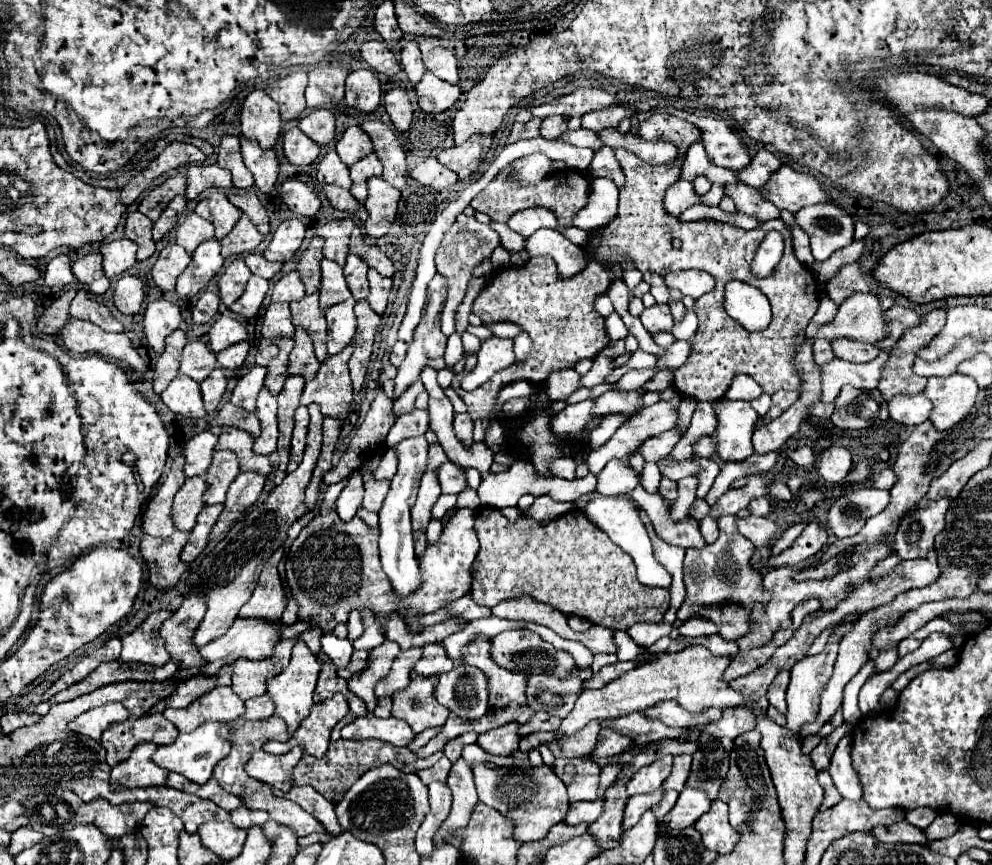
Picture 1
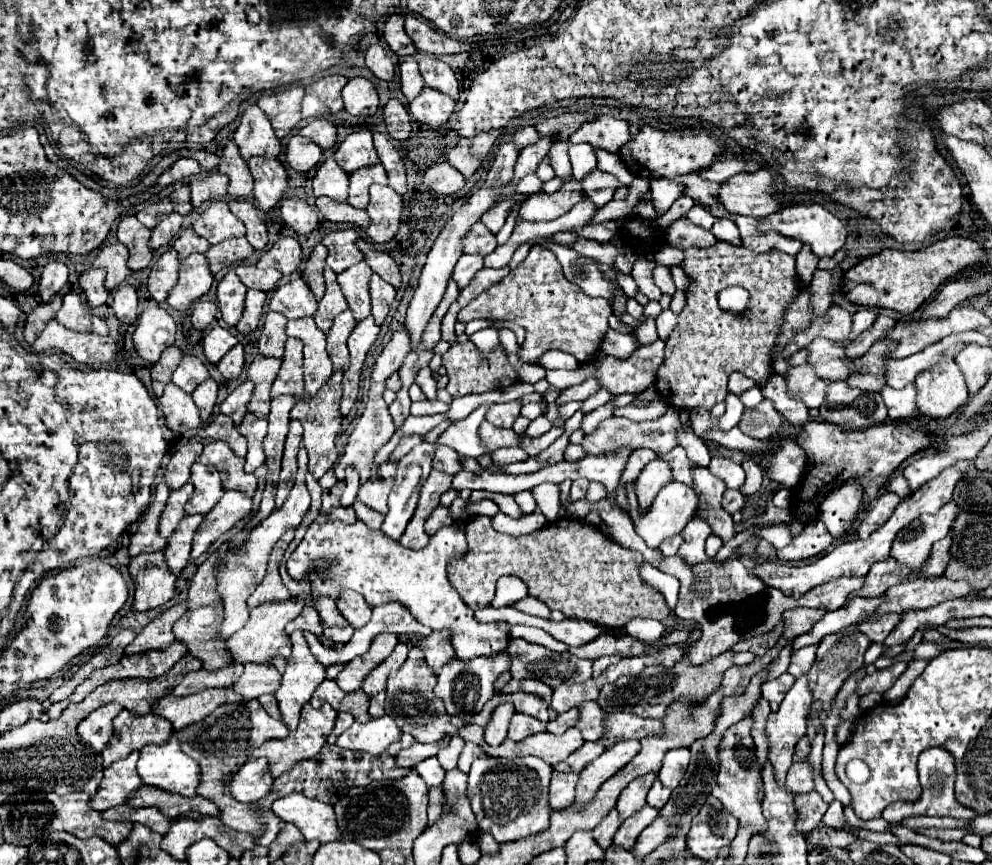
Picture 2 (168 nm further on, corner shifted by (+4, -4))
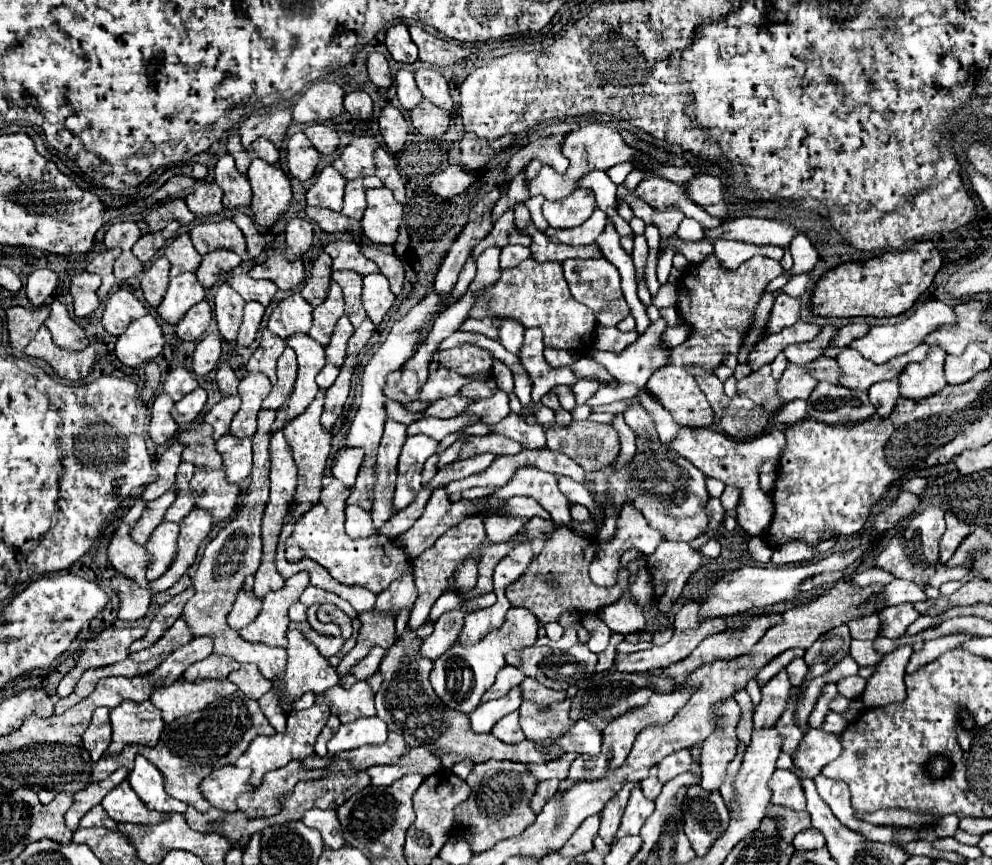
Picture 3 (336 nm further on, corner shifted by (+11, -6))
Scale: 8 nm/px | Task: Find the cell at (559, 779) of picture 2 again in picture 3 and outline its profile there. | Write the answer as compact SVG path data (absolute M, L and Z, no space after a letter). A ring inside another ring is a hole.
M545 779L545 781L541 781L541 783L537 785L537 791L535 791L533 799L531 799L531 809L533 809L535 813L541 813L545 801L551 799L551 797L559 791L559 783L561 783L561 781L557 781L557 779Z

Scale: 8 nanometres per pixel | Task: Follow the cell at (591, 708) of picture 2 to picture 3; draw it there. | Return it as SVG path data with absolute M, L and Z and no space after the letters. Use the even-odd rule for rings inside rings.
M569 699L561 703L553 703L545 711L541 711L531 701L523 701L519 707L519 713L521 713L521 719L519 719L521 729L525 737L533 743L561 739L575 725L569 717Z

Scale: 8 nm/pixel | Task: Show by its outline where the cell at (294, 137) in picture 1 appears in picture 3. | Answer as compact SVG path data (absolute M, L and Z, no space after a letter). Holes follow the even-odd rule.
M295 133L289 137L287 165L289 165L289 173L295 179L307 181L315 173L319 159L321 155L317 153L317 149L313 149L313 145L309 145L309 139L303 133Z

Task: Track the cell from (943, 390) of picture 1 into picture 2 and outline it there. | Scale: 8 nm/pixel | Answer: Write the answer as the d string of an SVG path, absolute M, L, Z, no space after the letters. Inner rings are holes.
M948 357L940 359L940 363L936 367L922 371L916 377L914 383L916 383L916 389L918 389L918 395L916 395L918 411L924 417L930 417L930 419L946 419L946 417L950 417L968 399L968 389L966 389L964 377L960 375L960 369L956 367L954 359L948 359Z

